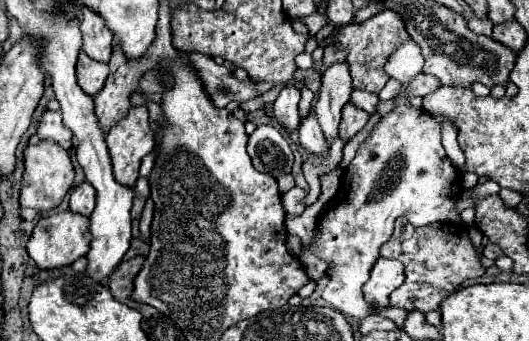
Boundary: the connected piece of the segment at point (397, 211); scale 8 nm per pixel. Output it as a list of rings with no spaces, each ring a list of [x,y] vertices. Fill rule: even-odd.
[[[413,40],[401,44],[393,58],[389,58],[385,72],[403,84],[403,90],[397,96],[397,106],[381,118],[371,136],[357,150],[357,156],[343,174],[347,190],[339,190],[337,198],[325,206],[317,220],[313,242],[309,244],[311,252],[325,260],[331,272],[329,284],[323,292],[325,302],[345,316],[353,316],[357,320],[363,320],[371,312],[361,288],[369,280],[369,272],[379,258],[379,248],[393,234],[395,218],[405,216],[413,226],[461,222],[461,214],[455,210],[455,204],[463,192],[461,176],[441,148],[439,126],[425,110],[415,110],[407,102],[409,94],[405,88],[421,72],[421,66],[423,56]],[[385,164],[387,188],[381,188],[377,182],[385,170]]]

